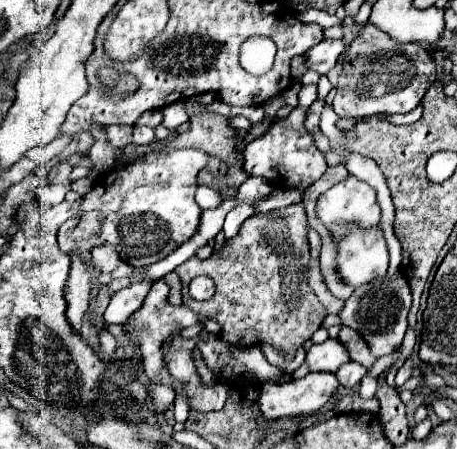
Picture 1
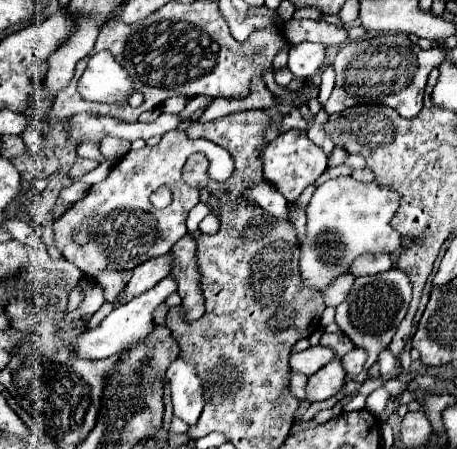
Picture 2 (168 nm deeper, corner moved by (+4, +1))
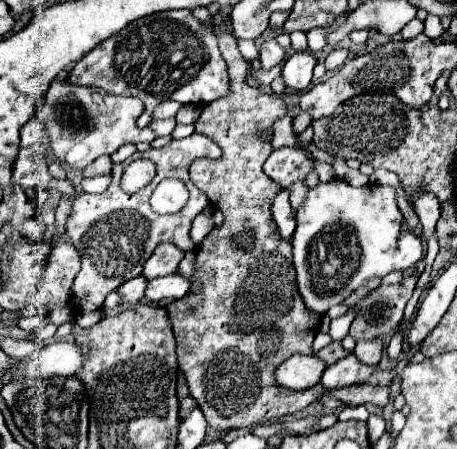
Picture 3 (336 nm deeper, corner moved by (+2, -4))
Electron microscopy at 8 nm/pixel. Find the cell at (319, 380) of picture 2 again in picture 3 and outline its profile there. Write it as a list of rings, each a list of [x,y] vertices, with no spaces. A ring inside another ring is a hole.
[[[351,353],[345,359],[329,365],[325,369],[321,385],[325,389],[335,389],[335,387],[367,383],[367,379],[373,375],[373,371],[375,371],[375,365],[365,365]]]

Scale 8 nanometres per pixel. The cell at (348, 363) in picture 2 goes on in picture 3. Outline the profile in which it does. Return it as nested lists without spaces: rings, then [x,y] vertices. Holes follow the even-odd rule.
[[[361,339],[357,341],[357,347],[353,353],[361,359],[361,363],[379,363],[383,349],[385,349],[383,339],[369,339],[369,341]]]

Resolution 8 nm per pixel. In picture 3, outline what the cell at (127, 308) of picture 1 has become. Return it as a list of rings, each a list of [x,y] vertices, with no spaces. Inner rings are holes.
[[[161,243],[161,247],[157,247],[153,255],[147,259],[143,267],[143,277],[151,281],[155,277],[163,277],[177,271],[177,265],[181,263],[183,255],[185,253],[177,249],[173,243]]]

